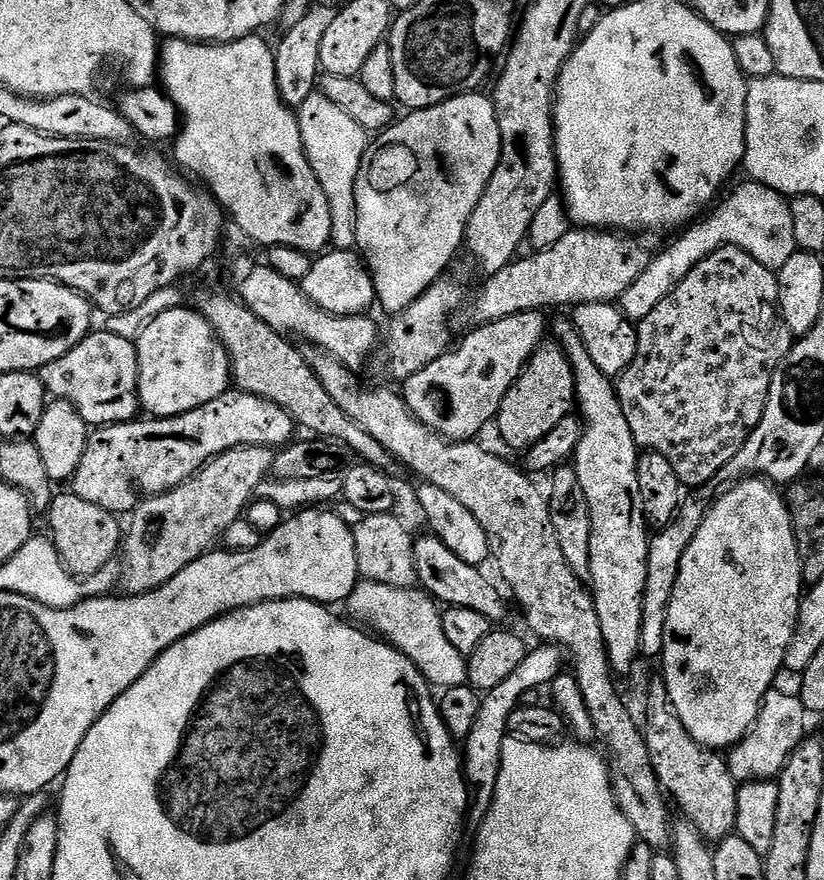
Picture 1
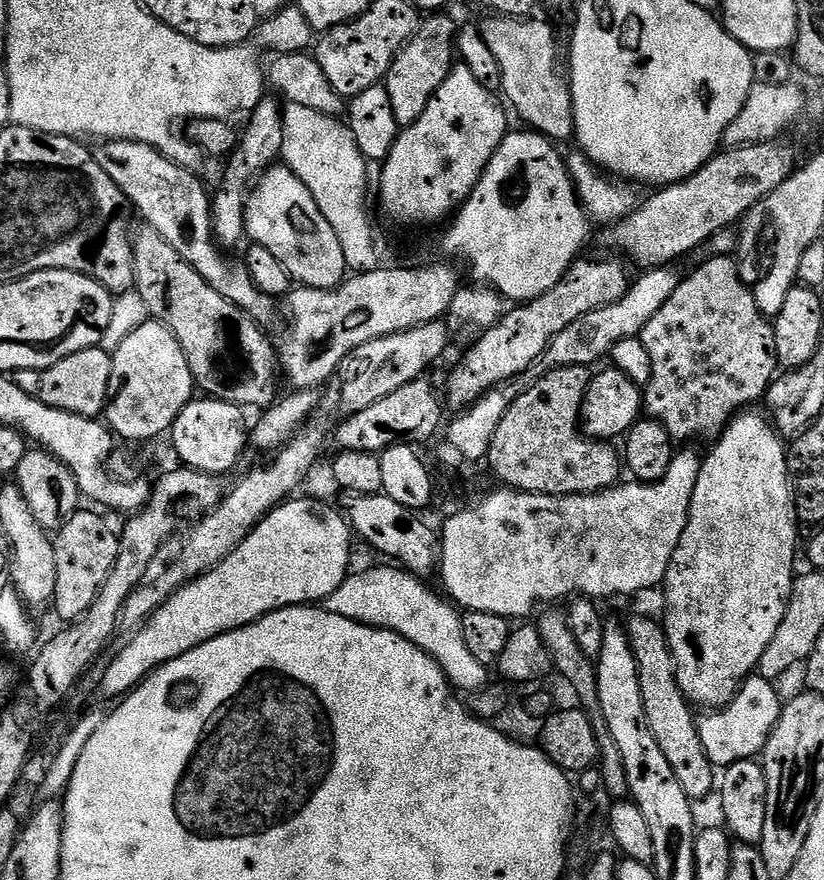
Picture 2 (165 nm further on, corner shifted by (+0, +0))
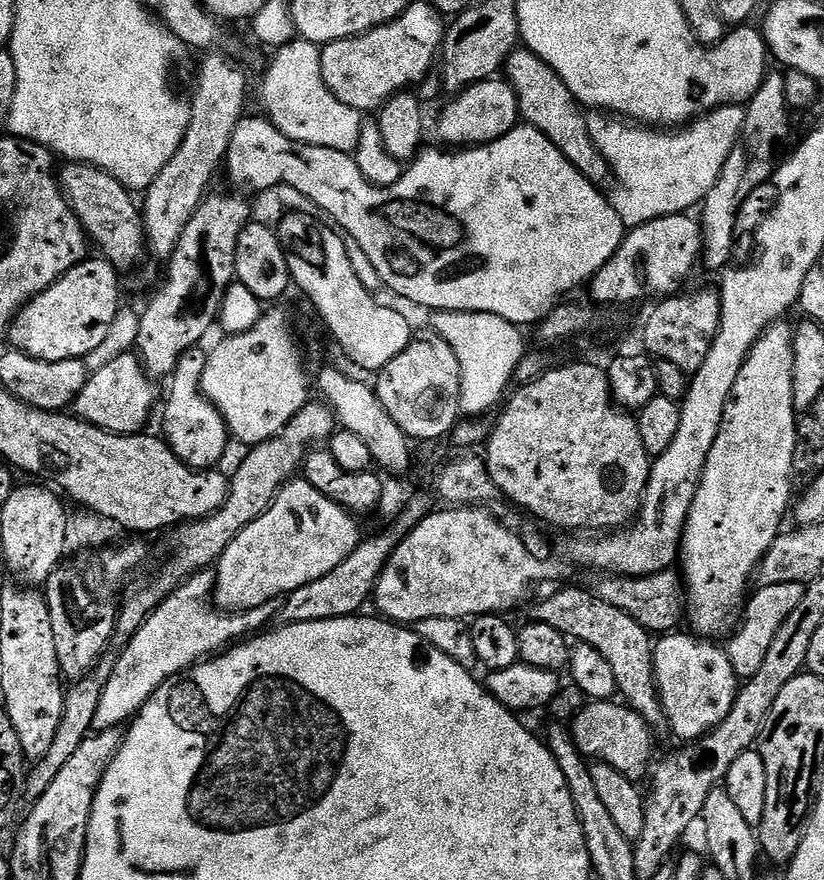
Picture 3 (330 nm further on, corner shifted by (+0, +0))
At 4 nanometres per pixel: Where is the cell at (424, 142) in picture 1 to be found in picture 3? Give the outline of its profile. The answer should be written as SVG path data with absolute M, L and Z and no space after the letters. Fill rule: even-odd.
M493 78L481 84L471 84L463 92L453 95L444 108L436 132L444 146L479 146L502 138L521 119L518 98L507 79ZM444 143L444 144L443 144ZM456 144L456 145L452 145Z

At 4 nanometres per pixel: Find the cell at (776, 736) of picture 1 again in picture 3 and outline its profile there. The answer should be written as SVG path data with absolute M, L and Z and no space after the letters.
M692 634L680 635L661 635L653 647L652 662L667 731L672 731L677 741L691 742L713 732L730 714L736 701L738 677L727 651L716 645L719 643Z

